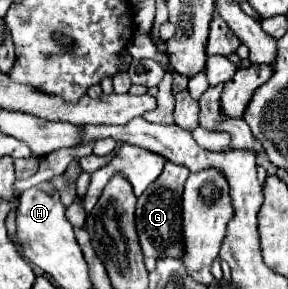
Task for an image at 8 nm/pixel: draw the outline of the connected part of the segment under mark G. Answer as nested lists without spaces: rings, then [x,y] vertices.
[[[167,162],[165,172],[137,198],[135,220],[137,220],[137,234],[139,244],[143,248],[145,258],[183,258],[185,242],[183,242],[183,228],[181,228],[181,194],[183,184],[189,176],[189,170],[183,164]]]

